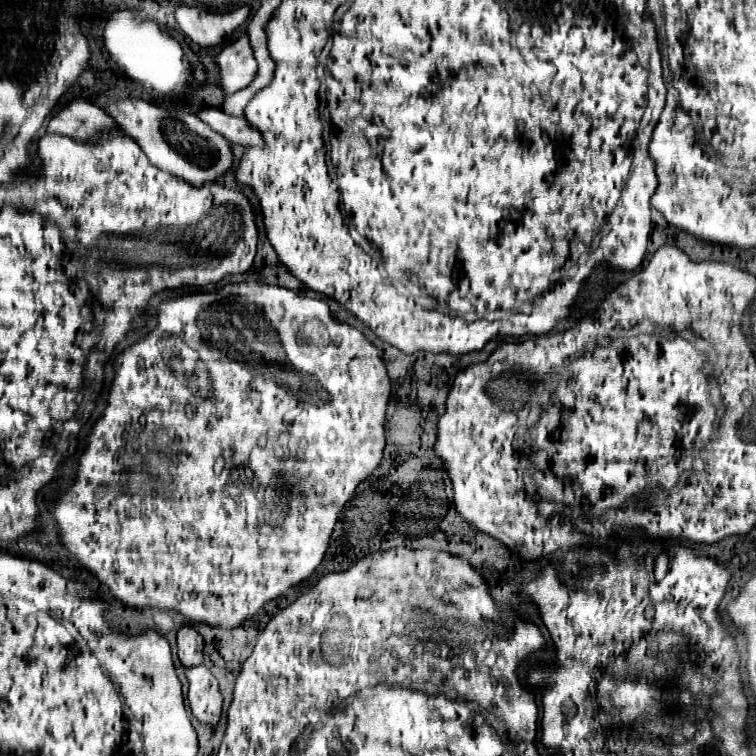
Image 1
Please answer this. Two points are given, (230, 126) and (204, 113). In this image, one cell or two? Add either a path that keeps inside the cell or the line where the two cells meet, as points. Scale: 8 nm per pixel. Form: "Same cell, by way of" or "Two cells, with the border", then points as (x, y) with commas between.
Same cell, by way of (216, 119)

